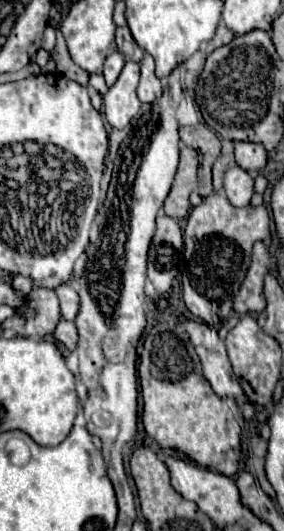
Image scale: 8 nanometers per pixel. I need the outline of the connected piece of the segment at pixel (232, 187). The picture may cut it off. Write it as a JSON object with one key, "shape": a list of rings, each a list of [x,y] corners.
{"shape":[[[232,167],[226,171],[224,177],[226,197],[234,207],[246,207],[254,195],[254,179],[242,167]]]}

